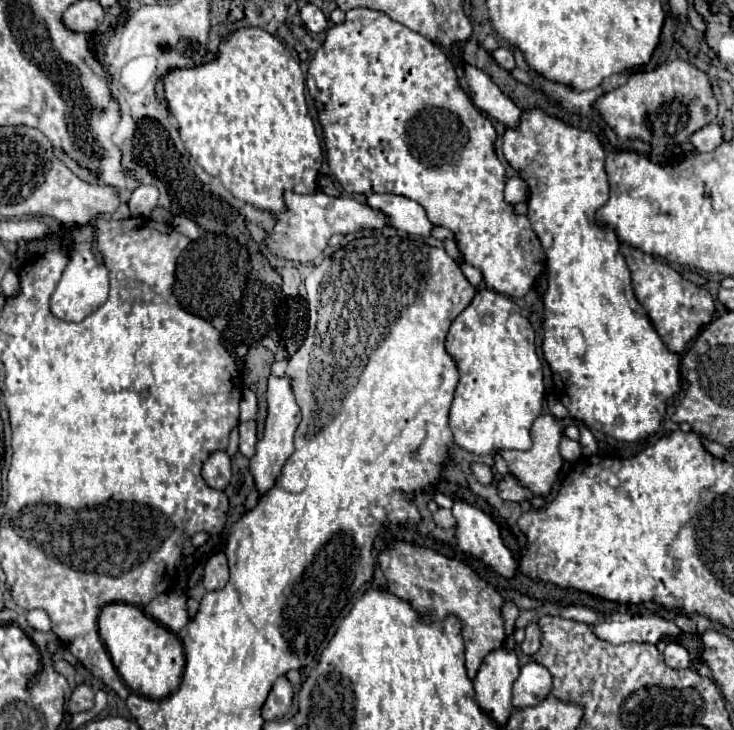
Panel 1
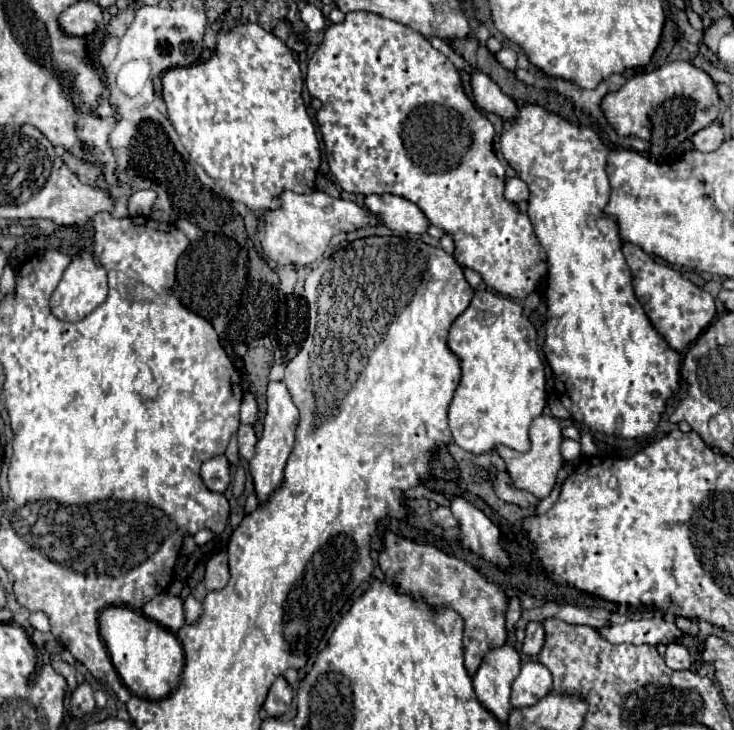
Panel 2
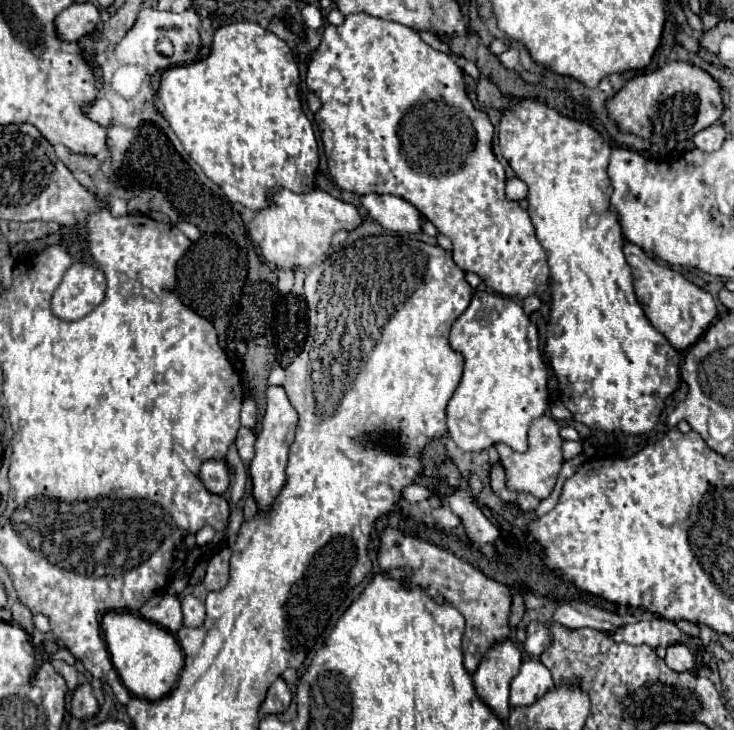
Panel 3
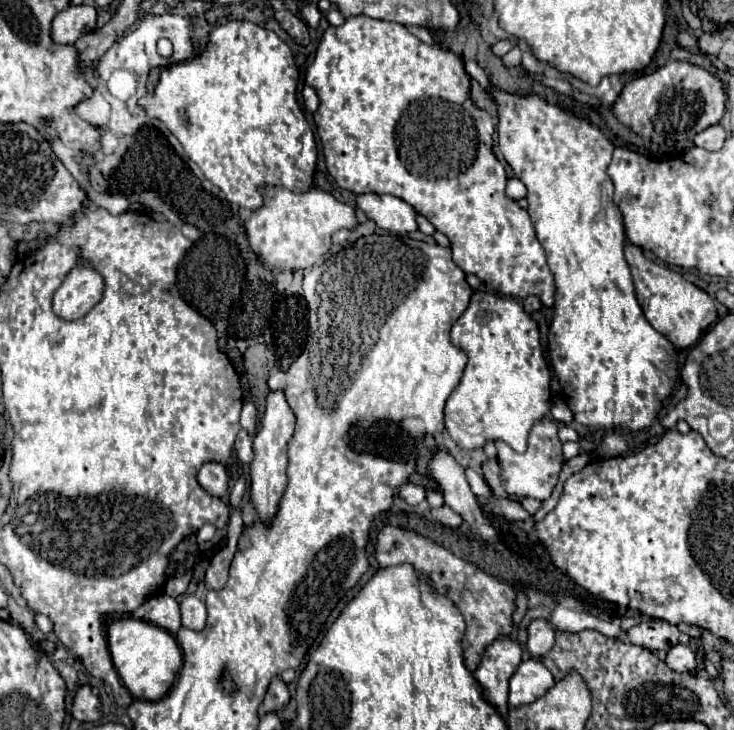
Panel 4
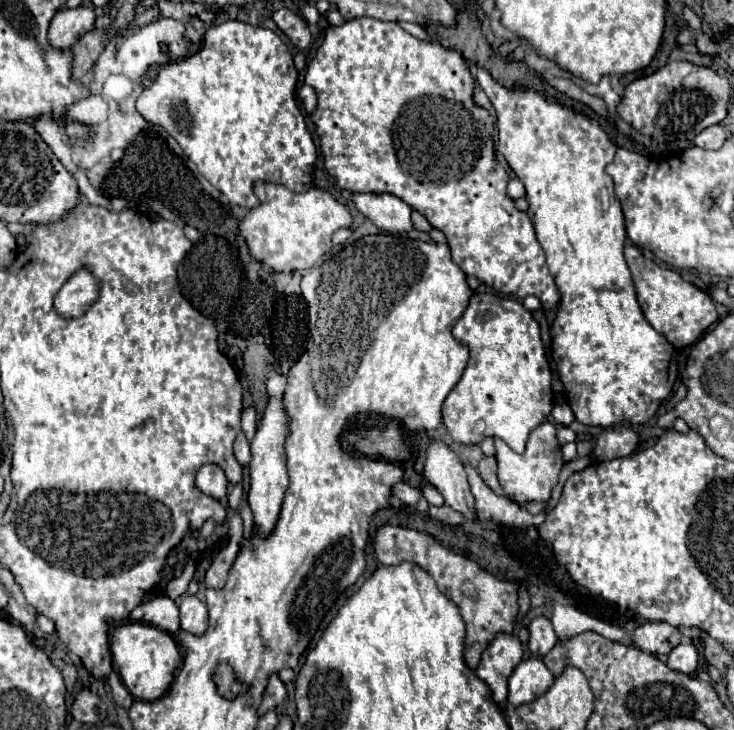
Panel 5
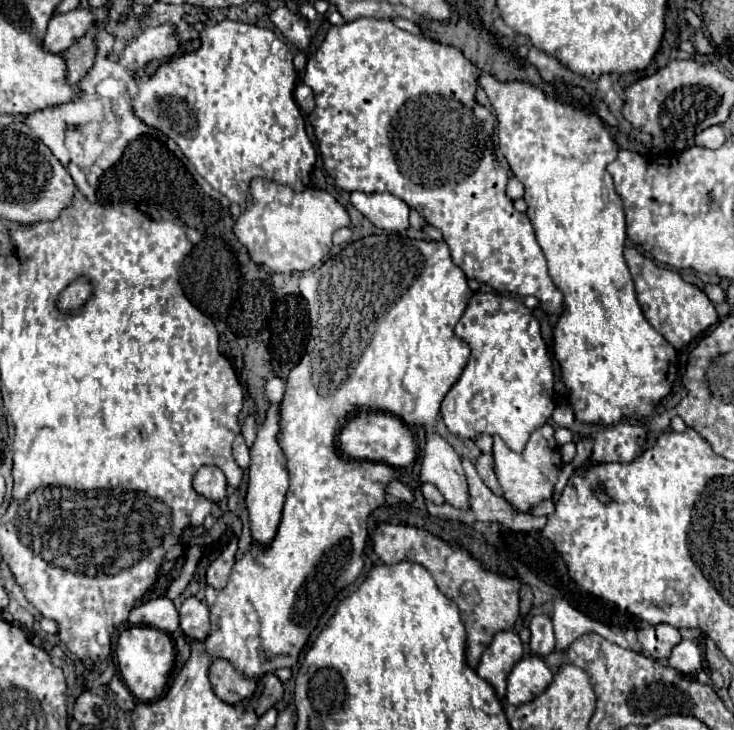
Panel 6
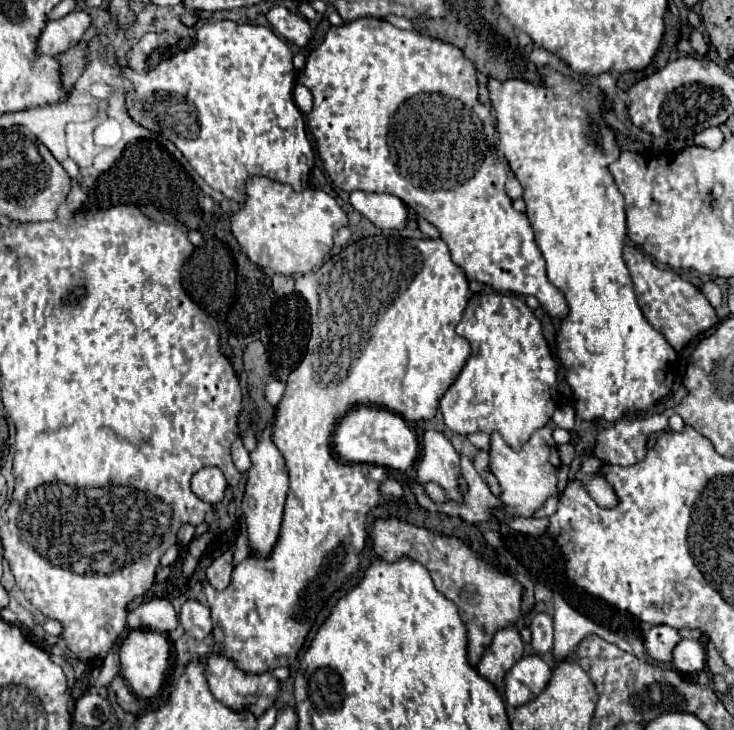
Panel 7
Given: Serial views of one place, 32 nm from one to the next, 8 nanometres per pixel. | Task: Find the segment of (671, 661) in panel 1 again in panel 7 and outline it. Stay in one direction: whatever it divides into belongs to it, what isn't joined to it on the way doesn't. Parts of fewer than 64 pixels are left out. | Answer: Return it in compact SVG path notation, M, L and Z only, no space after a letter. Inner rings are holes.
M682 640L672 652L672 668L684 674L696 674L704 668L704 648L698 640Z

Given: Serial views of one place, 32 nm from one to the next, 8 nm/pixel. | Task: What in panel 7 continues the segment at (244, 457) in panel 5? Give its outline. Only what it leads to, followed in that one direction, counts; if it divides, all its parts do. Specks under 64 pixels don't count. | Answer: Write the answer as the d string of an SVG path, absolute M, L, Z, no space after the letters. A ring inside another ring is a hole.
M236 438L234 444L232 444L232 460L234 460L234 464L236 464L236 468L240 472L246 472L250 468L250 464L252 464L250 456L248 456L248 450L242 444L242 438Z

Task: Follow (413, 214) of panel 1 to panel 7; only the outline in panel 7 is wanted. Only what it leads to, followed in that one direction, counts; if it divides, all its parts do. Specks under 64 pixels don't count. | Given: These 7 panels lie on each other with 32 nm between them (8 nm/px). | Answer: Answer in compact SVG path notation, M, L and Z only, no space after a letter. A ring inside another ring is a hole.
M350 192L350 204L378 228L402 230L408 224L406 204L392 194Z

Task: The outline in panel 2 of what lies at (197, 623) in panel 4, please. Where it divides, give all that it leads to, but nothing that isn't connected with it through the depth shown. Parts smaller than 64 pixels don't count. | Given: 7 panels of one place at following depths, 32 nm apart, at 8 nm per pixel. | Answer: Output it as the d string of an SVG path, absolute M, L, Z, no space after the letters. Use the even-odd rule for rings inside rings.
M194 596L184 598L184 610L186 610L186 622L194 624L196 616L200 616L200 602Z

